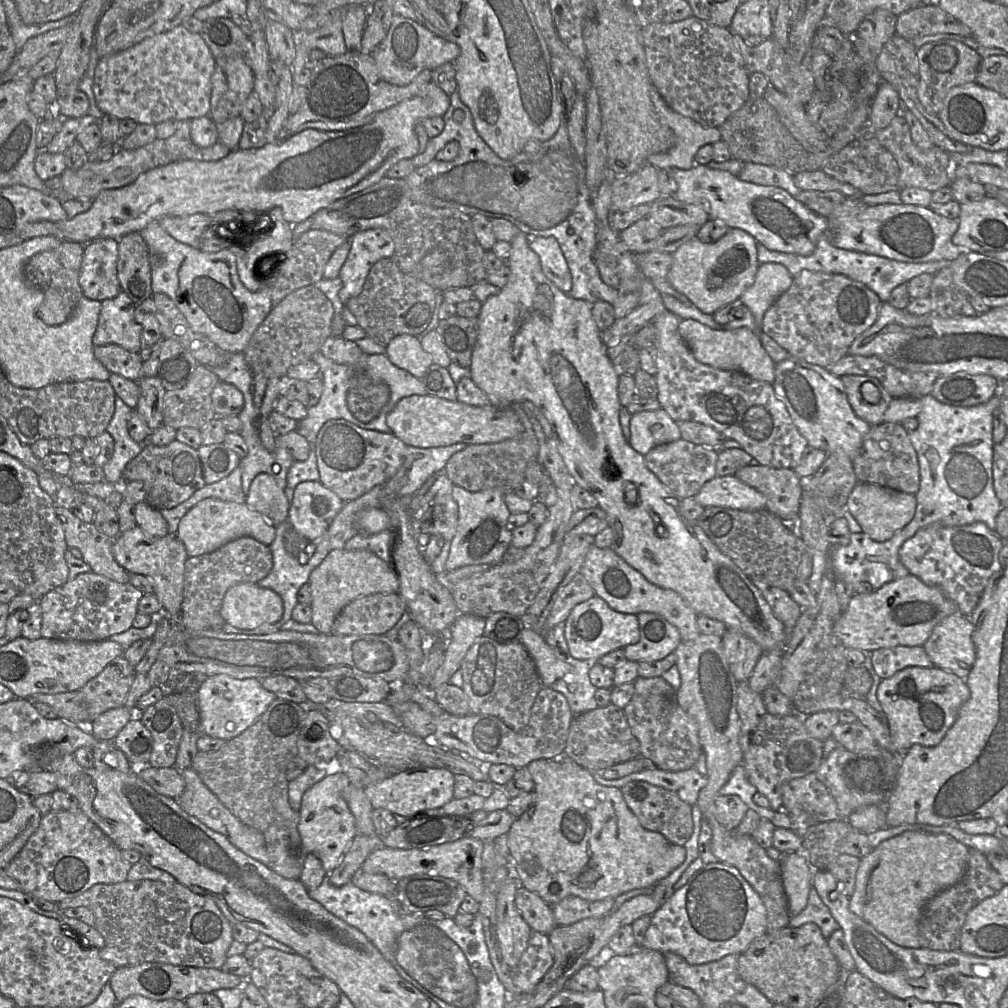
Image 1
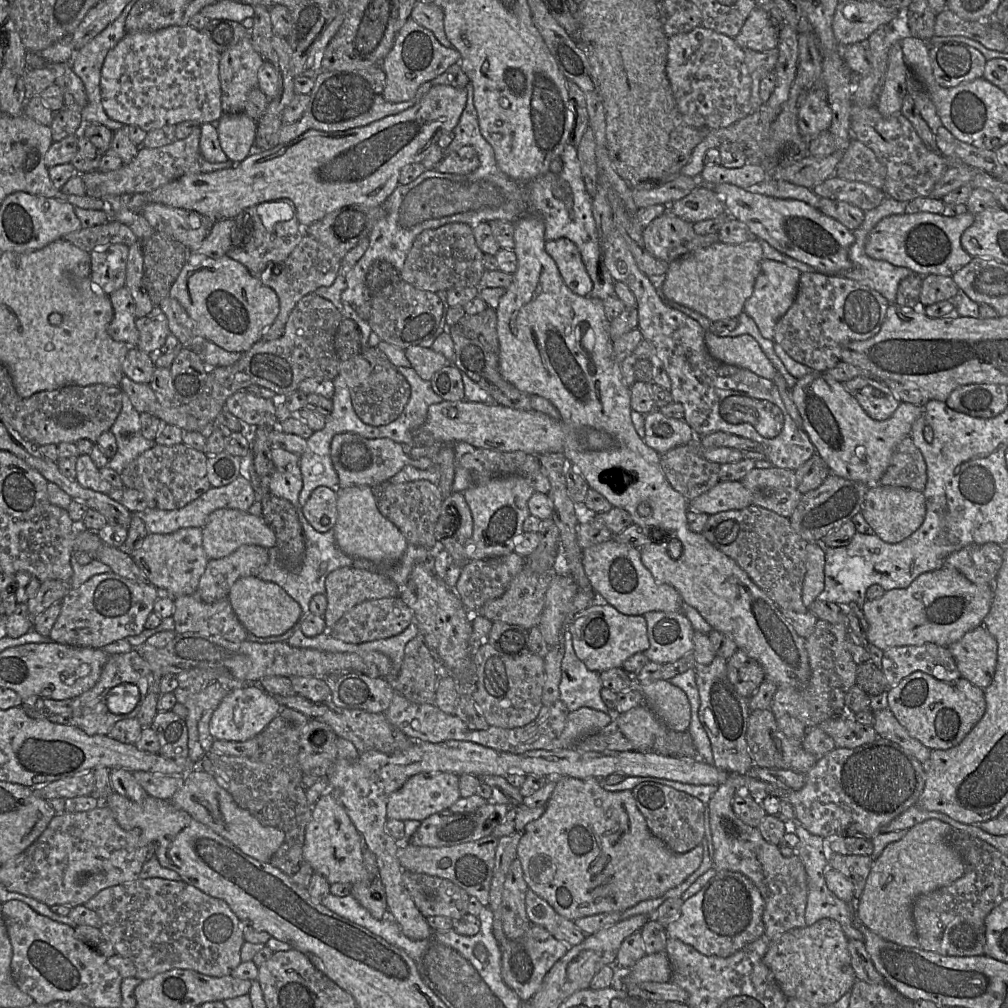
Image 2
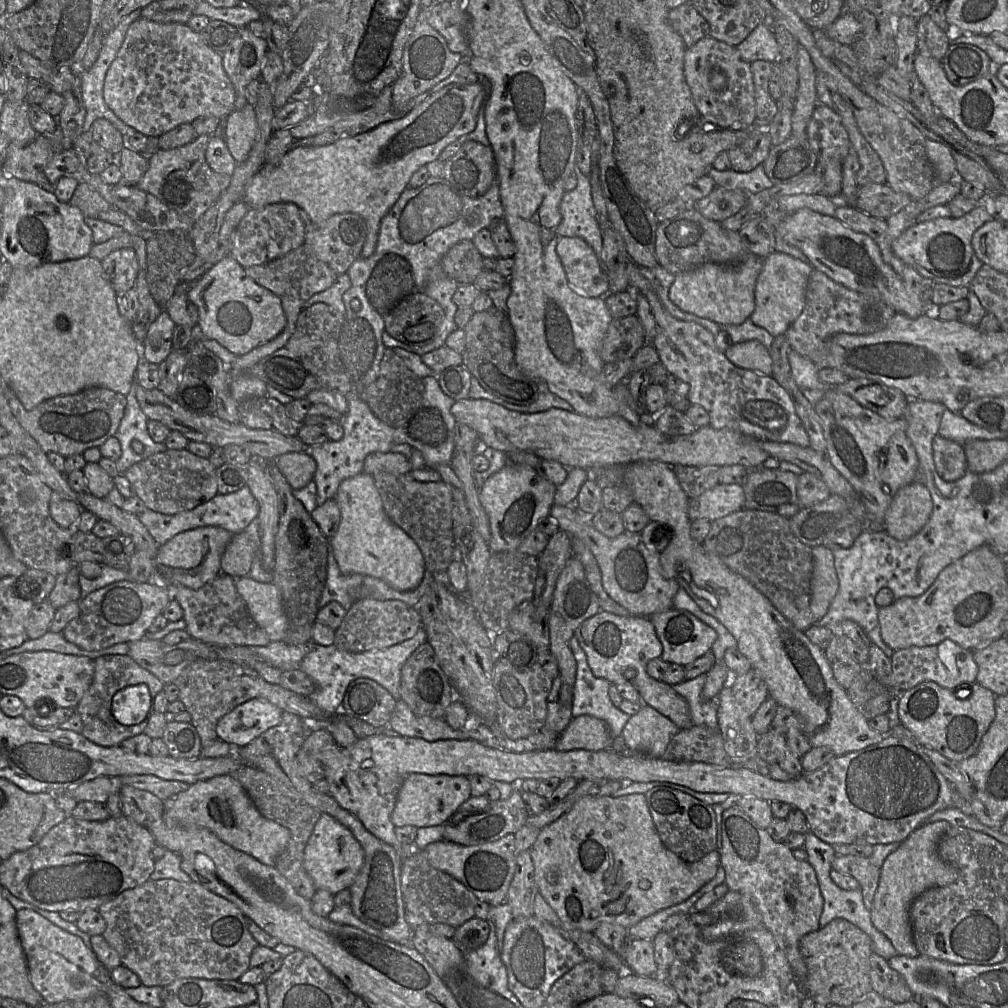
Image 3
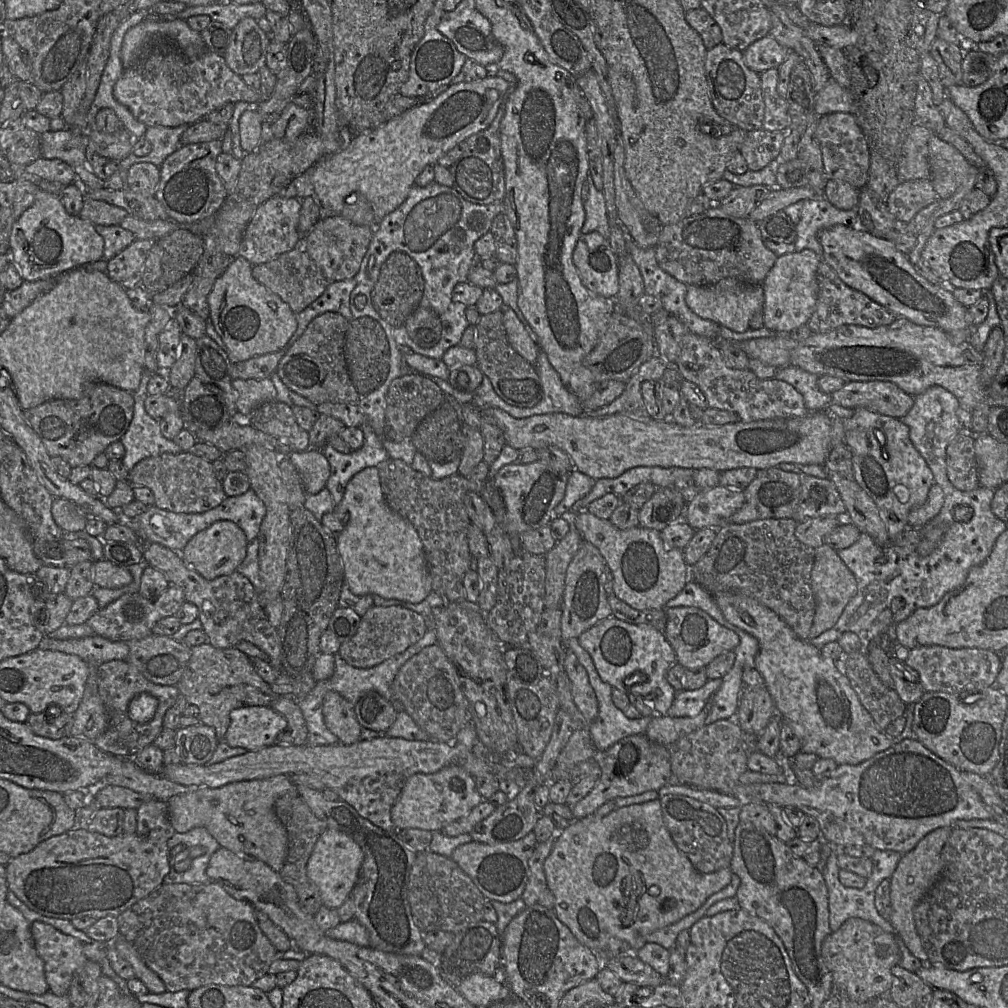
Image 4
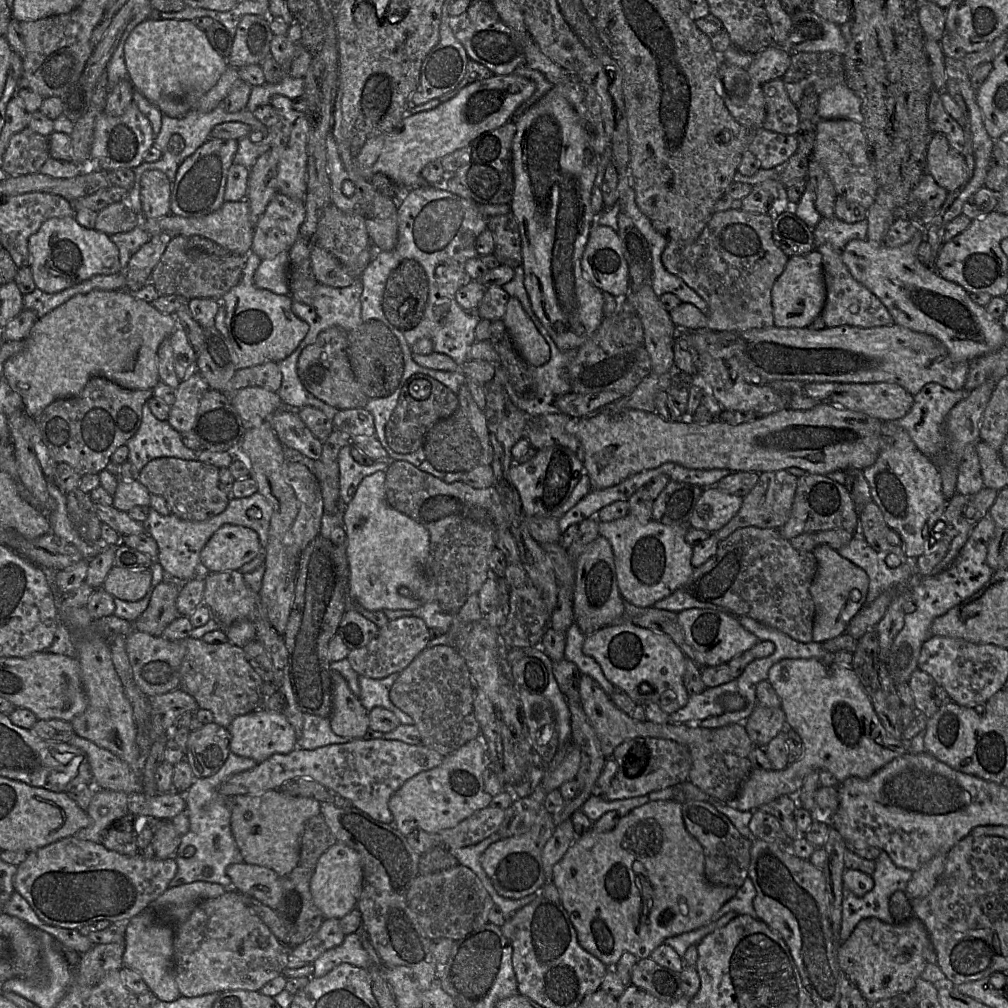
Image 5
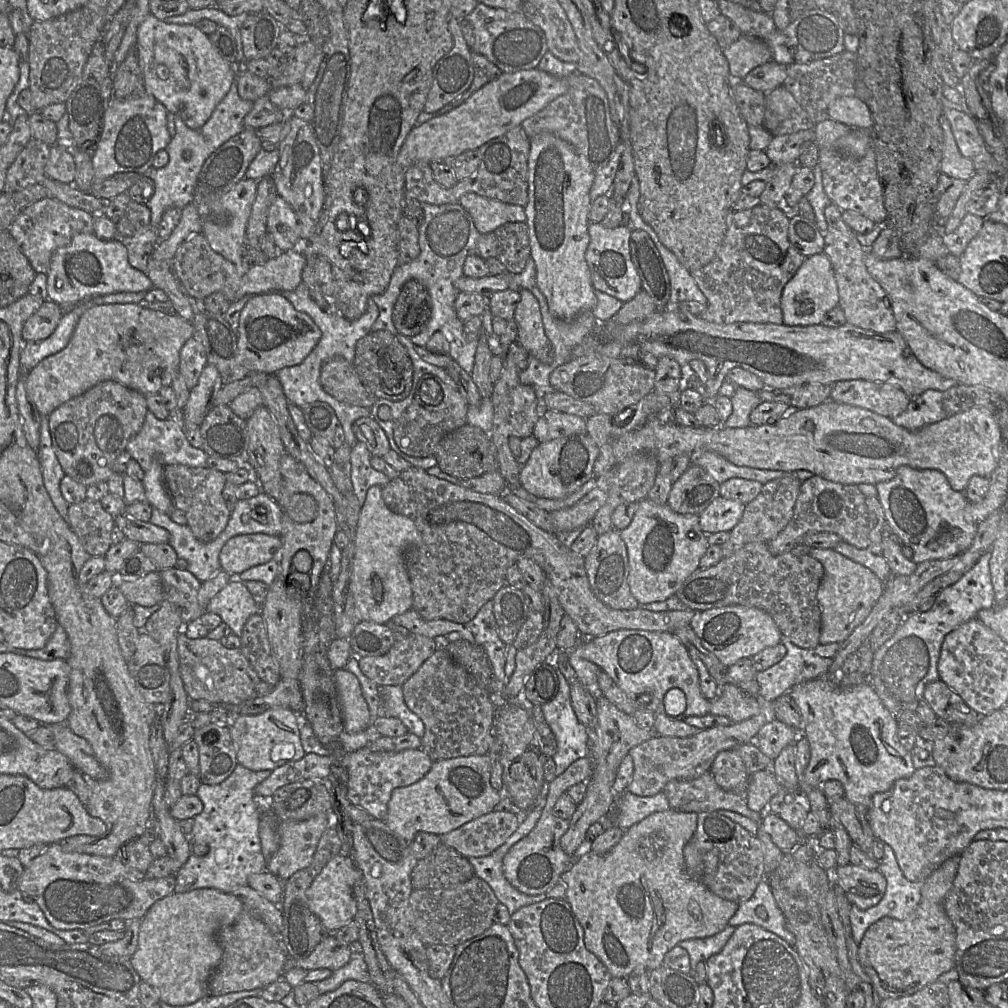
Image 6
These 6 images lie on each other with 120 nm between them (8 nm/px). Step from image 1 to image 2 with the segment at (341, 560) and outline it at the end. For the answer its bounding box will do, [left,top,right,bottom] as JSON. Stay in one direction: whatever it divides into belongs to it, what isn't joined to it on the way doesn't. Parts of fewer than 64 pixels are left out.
[323,566,399,630]

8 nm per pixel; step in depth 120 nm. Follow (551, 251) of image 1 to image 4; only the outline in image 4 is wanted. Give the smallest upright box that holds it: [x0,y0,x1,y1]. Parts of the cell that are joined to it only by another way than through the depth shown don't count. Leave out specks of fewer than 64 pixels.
[572,232,619,299]

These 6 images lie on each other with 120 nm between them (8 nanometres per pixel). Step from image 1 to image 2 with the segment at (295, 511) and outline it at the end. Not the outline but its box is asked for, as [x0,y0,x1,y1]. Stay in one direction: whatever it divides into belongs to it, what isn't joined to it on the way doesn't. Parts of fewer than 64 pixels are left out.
[301,486,337,532]

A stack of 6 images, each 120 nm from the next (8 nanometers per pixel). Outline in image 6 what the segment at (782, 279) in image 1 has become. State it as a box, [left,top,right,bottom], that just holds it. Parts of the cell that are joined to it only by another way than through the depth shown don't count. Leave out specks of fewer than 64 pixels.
[781,253,838,326]

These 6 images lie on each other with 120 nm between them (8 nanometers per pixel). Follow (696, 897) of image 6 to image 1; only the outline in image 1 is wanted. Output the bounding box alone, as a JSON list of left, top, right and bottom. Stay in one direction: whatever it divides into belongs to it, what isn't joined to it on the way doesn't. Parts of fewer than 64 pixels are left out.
[507,756,686,906]

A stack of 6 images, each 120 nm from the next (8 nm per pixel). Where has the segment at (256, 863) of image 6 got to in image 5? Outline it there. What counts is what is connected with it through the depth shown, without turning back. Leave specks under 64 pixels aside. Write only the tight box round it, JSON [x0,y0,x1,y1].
[169,752,257,889]

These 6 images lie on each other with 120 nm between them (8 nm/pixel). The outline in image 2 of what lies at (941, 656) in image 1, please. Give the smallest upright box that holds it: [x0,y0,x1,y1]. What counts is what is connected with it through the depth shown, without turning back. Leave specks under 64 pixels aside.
[947,626,997,689]

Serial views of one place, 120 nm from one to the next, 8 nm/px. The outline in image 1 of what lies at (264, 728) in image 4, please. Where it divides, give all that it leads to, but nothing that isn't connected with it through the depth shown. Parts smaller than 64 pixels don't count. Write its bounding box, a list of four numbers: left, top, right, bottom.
[196,675,276,741]

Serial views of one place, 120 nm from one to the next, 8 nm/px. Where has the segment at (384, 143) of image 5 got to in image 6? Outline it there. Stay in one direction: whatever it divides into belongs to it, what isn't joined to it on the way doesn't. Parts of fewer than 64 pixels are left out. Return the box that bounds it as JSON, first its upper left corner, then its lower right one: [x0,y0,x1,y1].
[398,69,568,167]

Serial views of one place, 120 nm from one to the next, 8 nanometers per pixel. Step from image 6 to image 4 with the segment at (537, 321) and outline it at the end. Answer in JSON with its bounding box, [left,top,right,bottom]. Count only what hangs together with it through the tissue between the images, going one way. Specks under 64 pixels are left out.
[501,306,540,364]

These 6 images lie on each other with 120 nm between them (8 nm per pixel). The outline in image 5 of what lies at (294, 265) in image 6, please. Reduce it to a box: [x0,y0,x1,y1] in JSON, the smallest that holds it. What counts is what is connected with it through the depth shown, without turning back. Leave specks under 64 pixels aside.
[254,251,290,295]

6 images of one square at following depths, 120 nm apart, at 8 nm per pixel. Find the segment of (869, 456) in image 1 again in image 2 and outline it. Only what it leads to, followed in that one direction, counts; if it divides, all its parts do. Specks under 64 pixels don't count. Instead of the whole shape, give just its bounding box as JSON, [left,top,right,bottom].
[879,436,926,491]

